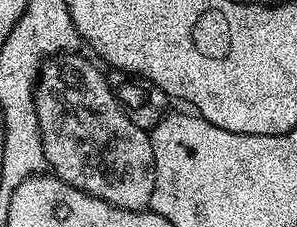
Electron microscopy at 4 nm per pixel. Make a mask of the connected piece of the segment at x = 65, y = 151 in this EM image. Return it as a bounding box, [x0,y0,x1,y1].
[35,53,155,211]

